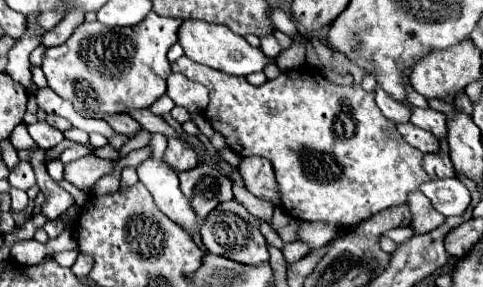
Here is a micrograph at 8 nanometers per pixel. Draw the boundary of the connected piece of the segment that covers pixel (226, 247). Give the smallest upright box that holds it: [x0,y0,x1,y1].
[201,199,269,265]

